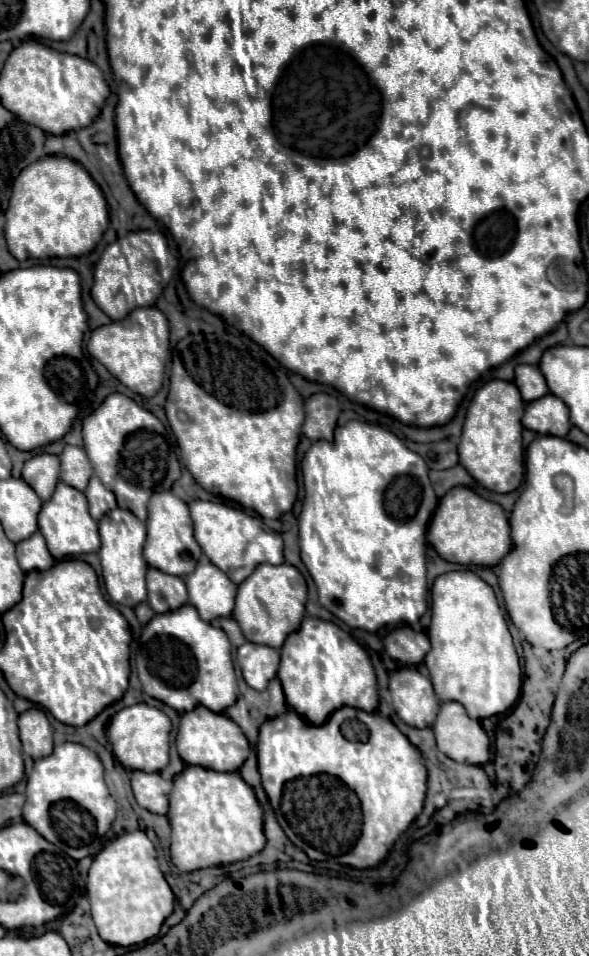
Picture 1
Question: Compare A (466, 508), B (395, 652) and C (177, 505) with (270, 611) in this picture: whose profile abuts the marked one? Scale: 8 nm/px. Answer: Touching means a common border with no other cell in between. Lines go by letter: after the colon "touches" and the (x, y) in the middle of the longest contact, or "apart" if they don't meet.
A: apart
B: apart
C: apart

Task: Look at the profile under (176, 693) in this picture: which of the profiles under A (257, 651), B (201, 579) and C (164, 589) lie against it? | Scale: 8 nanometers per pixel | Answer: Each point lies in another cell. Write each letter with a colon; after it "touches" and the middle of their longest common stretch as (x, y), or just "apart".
A: touches (233, 658)
B: touches (198, 613)
C: touches (172, 610)

